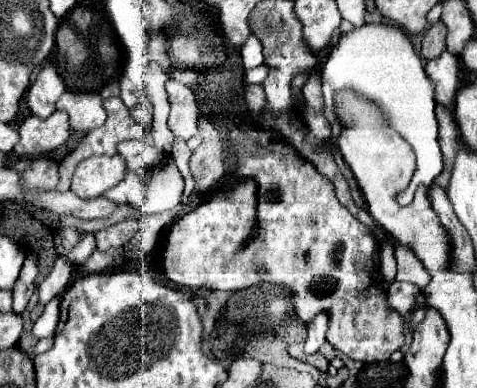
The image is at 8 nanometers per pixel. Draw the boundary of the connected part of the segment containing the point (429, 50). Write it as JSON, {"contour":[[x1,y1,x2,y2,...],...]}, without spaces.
{"contour":[[437,21,435,25,431,25,421,41,421,55,425,59,439,57,441,51,445,49,445,35,447,35,447,27,443,25,443,21]]}

